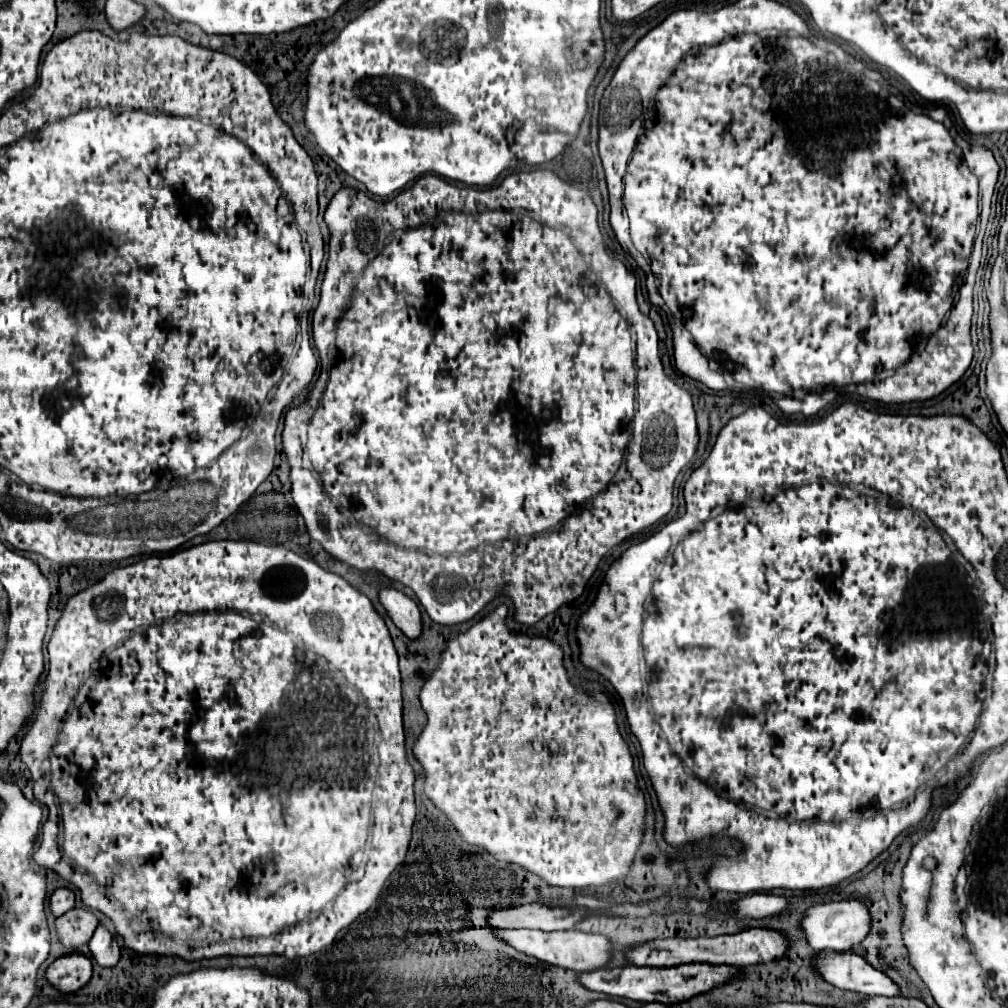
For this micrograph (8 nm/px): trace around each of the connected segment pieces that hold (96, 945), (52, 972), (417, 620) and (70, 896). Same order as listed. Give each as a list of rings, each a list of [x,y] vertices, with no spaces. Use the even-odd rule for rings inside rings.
[[[102,925],[94,931],[88,947],[90,947],[90,955],[102,967],[114,967],[118,963],[118,959],[120,959],[120,947],[118,947],[116,939]]]
[[[80,953],[64,955],[46,969],[46,981],[62,993],[74,993],[82,989],[90,981],[90,977],[92,977],[92,963],[88,957]]]
[[[382,589],[380,591],[380,601],[390,613],[392,621],[396,627],[408,637],[408,639],[418,639],[422,633],[422,615],[416,605],[408,595],[396,591],[396,589]]]
[[[56,889],[50,895],[50,911],[54,917],[64,915],[74,907],[74,893],[70,889]]]

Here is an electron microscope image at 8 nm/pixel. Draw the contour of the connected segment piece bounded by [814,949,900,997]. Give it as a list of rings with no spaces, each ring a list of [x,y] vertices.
[[[822,951],[814,961],[814,969],[824,975],[824,979],[840,989],[864,993],[864,995],[900,995],[900,987],[882,971],[874,969],[864,957],[856,953],[836,953]]]

